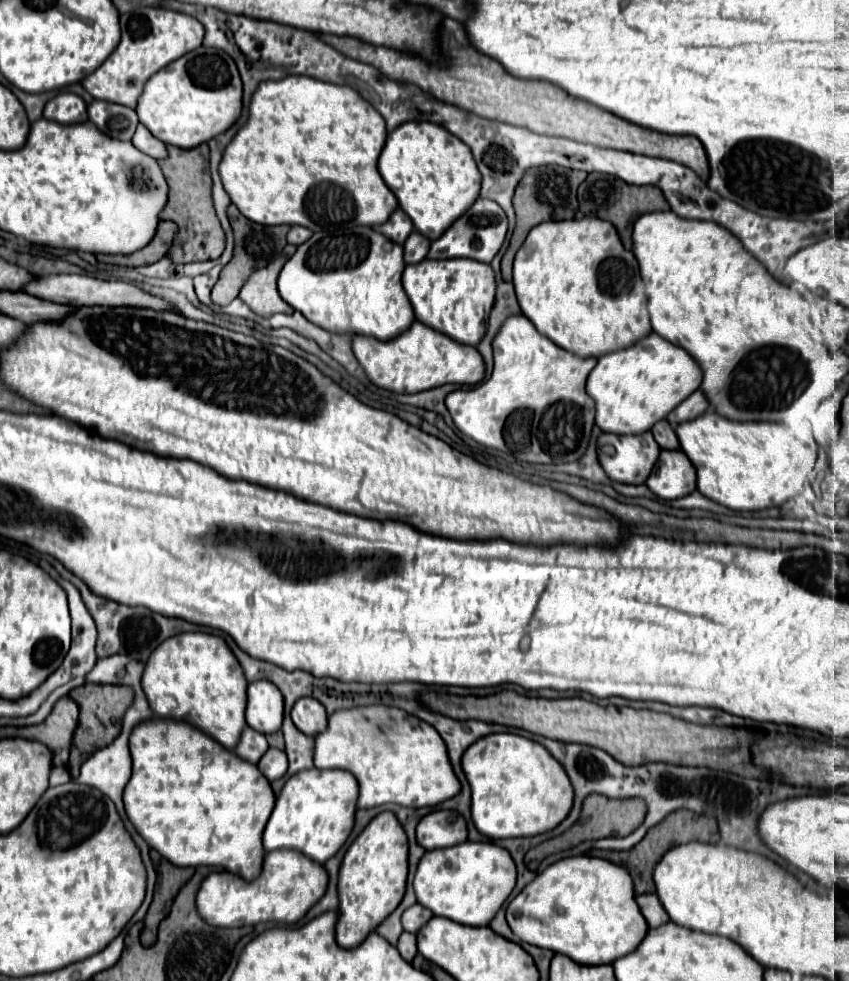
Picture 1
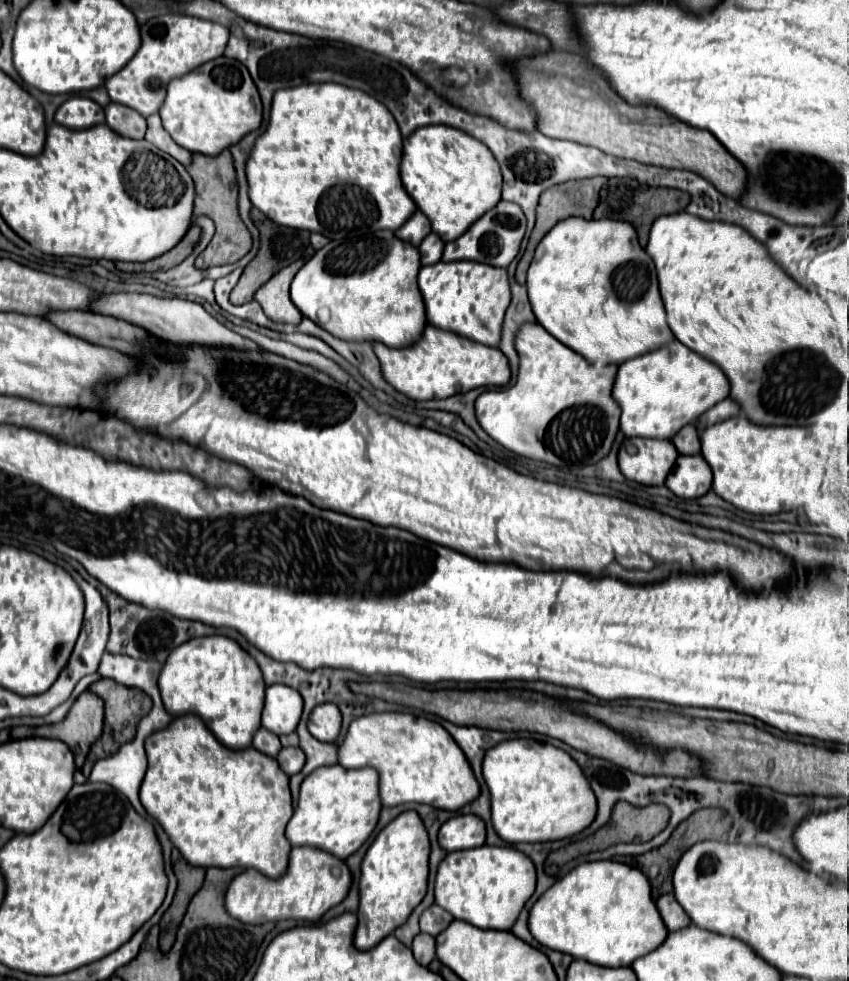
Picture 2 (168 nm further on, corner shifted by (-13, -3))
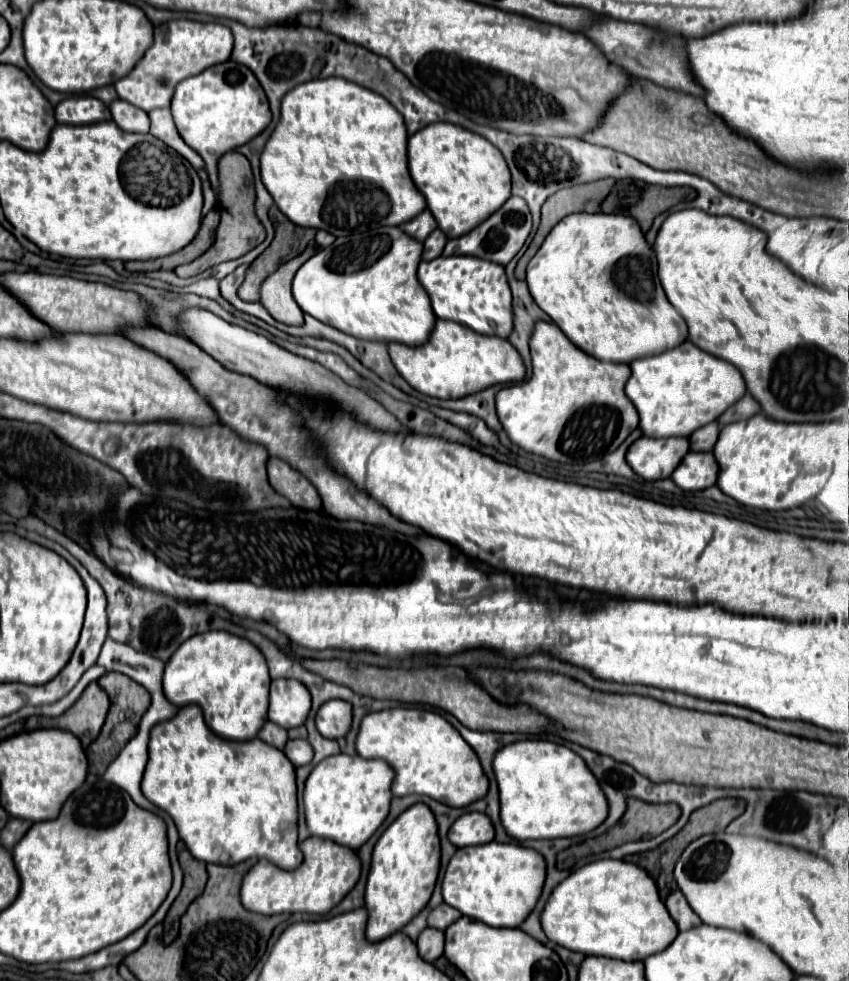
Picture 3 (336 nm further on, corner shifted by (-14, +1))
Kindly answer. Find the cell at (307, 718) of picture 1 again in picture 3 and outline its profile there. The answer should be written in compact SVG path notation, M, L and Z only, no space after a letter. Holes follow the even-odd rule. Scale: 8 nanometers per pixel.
M332 700L320 708L316 726L326 738L342 738L352 726L352 704L346 700Z

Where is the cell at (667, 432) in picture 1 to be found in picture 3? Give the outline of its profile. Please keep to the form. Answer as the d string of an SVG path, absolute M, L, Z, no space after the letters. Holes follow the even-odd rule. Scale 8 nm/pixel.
M710 422L708 426L698 428L690 436L692 450L696 450L696 452L710 452L714 448L716 440L718 440L718 434L720 434L720 424L718 422Z

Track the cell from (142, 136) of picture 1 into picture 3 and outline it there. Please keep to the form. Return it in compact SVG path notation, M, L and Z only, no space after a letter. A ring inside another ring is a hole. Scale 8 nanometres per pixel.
M158 108L158 110L152 110L148 112L150 120L152 120L152 126L150 126L150 134L160 138L162 142L166 142L168 146L172 146L176 152L180 152L196 170L202 170L204 168L204 160L200 158L198 152L194 152L178 134L176 126L174 126L174 120L172 120L172 112L170 108Z

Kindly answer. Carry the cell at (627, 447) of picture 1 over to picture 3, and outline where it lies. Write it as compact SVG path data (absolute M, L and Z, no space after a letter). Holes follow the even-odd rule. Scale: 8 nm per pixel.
M642 436L628 450L630 468L644 480L670 478L682 458L688 454L688 438L648 438Z

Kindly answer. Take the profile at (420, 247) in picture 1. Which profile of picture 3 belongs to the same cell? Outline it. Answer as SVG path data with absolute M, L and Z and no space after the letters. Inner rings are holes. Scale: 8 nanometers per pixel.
M436 228L436 230L426 238L426 242L424 242L424 254L422 254L422 258L424 258L424 260L434 260L434 258L438 258L438 256L442 254L446 242L448 242L446 234L444 234L440 228Z

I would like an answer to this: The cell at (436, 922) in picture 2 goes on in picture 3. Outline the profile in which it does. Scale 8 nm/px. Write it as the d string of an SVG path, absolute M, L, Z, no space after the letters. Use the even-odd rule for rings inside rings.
M440 904L440 906L436 906L432 912L430 912L430 916L428 916L428 926L430 928L438 928L438 930L446 930L452 922L456 922L458 918L460 918L462 914L456 910L456 908L452 908L452 906L448 906L448 904Z

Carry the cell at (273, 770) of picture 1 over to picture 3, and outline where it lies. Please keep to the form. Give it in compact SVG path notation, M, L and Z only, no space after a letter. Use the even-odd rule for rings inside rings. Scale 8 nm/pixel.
M288 740L286 748L284 748L284 754L290 758L290 762L294 766L304 766L312 760L314 750L306 740Z

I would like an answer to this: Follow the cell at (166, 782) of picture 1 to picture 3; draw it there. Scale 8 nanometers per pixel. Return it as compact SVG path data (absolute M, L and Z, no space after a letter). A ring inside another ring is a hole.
M196 704L180 708L174 718L152 728L150 758L142 780L142 792L150 802L172 816L180 838L198 860L234 866L248 858L266 858L284 870L294 870L304 860L298 848L298 798L294 764L282 750L268 746L260 738L246 742L220 738L206 726L202 710Z

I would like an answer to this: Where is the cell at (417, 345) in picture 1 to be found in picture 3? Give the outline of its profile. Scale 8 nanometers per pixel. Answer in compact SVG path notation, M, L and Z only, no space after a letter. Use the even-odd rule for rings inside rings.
M438 320L430 340L422 346L404 346L404 344L388 344L390 358L402 378L416 388L418 392L432 398L464 398L476 394L494 384L520 382L526 374L524 362L518 350L504 338L478 334L458 322Z

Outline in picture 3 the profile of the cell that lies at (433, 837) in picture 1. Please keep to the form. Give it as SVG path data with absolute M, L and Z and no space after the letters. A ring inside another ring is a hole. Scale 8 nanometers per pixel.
M470 812L460 816L456 824L452 824L452 830L448 832L448 840L458 848L488 844L494 840L494 826L486 814Z

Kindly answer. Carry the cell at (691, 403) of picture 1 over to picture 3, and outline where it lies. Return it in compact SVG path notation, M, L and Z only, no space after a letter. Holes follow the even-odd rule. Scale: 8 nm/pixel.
M746 394L740 402L736 402L734 406L730 406L722 416L720 416L720 426L726 426L726 424L732 424L732 422L738 422L738 420L746 420L746 418L752 418L754 414L760 412L760 404L750 396Z

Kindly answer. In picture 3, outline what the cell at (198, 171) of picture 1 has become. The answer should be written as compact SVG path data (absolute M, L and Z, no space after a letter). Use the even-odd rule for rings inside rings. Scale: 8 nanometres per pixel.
M228 152L218 160L218 176L220 176L220 204L222 210L228 214L220 220L220 226L216 230L216 242L212 244L210 250L206 250L200 258L196 258L190 264L178 266L174 272L180 278L190 278L196 276L216 264L222 264L226 260L234 260L244 256L246 252L250 252L252 248L256 248L258 244L264 242L266 238L266 230L260 224L256 212L254 212L254 202L256 202L256 192L254 192L254 176L252 176L252 168L246 156L238 154L238 152Z

